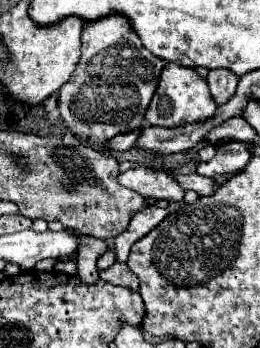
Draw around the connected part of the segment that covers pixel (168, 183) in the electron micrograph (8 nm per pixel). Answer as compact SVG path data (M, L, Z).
M152 167L130 169L126 173L120 173L118 181L120 185L140 193L142 197L150 197L150 199L182 201L184 197L184 189L180 189L174 177L168 175L164 169L152 169Z

